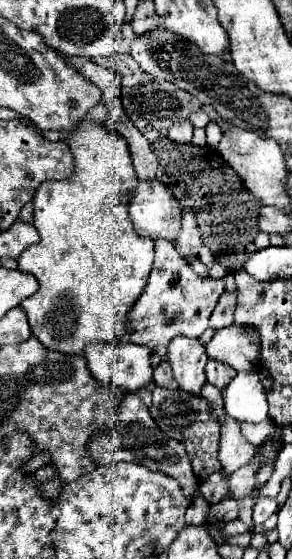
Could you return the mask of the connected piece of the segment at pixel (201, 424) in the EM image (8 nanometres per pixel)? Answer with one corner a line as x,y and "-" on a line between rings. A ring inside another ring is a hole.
160,387
154,389
154,399
152,399
152,409
150,415
158,423
158,427
172,439
184,443
188,457
192,459
192,467
196,471
196,477
204,481
208,475
220,471
220,461
218,461
218,445
220,445
220,425
216,419
212,419
208,401
204,397
196,399
194,395
188,395
180,389
176,391
164,391

